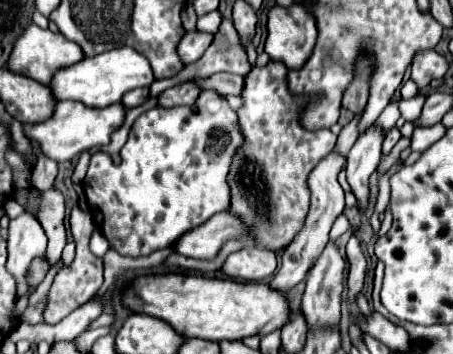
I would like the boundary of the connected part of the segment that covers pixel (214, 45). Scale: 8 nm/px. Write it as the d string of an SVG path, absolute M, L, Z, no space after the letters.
M223 16L223 22L211 42L211 46L205 50L203 58L185 66L177 76L156 80L149 87L150 97L159 95L162 91L181 82L187 82L191 78L209 78L215 72L237 72L245 76L251 70L245 52L241 50L237 30L233 28L233 22Z

